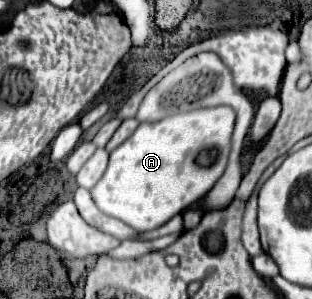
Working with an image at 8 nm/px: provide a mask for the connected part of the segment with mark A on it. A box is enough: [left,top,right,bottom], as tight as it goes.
[91,106,235,232]

